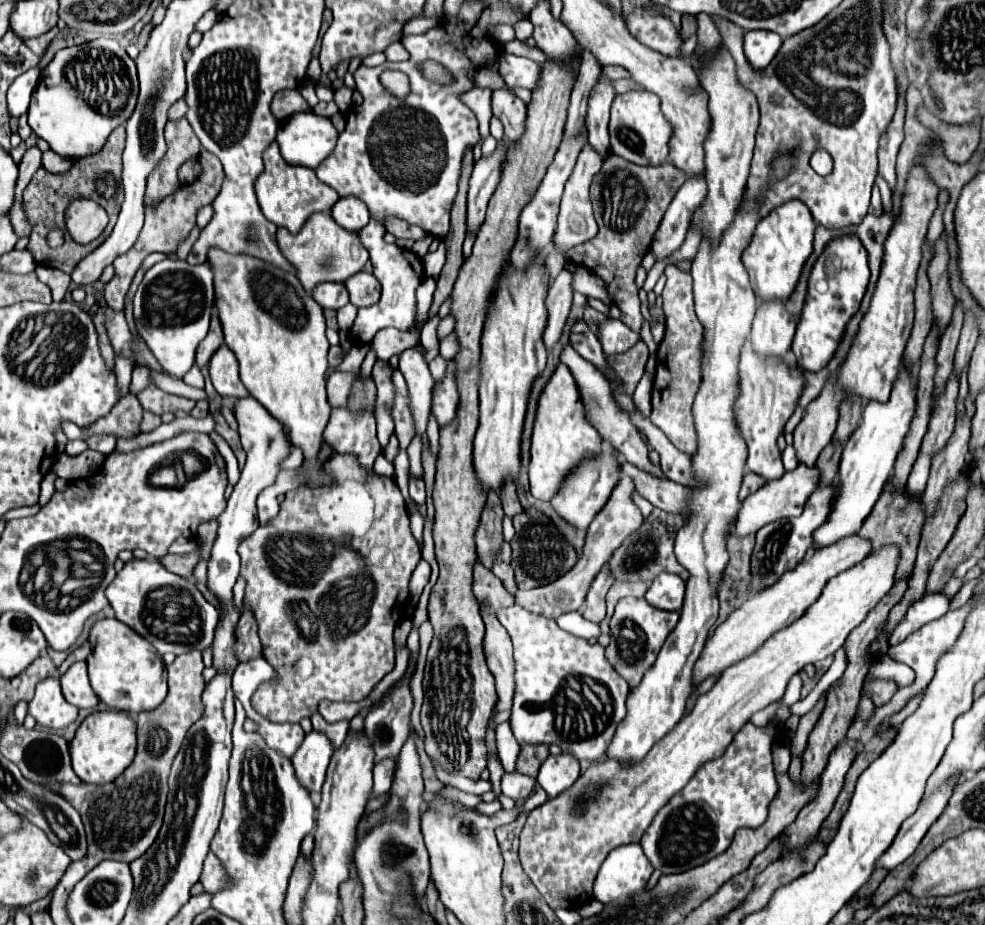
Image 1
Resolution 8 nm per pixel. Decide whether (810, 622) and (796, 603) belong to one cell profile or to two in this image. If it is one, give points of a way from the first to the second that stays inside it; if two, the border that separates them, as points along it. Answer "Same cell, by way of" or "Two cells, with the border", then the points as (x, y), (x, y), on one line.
Two cells, with the border (761, 647), (777, 631), (782, 631), (791, 623), (798, 621), (799, 617), (802, 617), (803, 613), (813, 603), (817, 602), (829, 579), (842, 573)

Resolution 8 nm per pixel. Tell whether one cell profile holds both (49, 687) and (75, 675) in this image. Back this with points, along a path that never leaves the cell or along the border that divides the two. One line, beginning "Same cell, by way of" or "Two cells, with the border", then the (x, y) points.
Two cells, with the border (57, 675), (65, 699), (71, 705), (78, 708), (78, 710)

